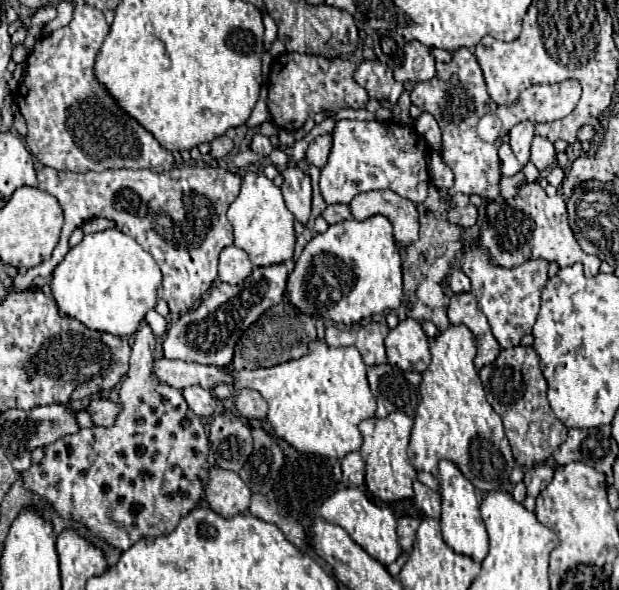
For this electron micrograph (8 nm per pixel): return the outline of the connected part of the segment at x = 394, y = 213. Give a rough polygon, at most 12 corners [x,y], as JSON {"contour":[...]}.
{"contour":[[390,189],[366,191],[350,201],[356,221],[384,215],[394,239],[418,239],[418,211]]}

